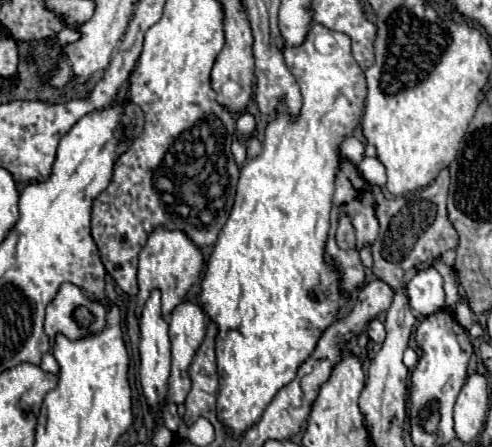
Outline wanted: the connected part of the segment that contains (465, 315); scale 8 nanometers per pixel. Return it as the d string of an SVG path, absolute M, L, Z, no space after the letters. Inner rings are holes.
M457 304L457 310L455 310L455 316L457 316L457 322L465 328L465 330L469 330L471 326L473 326L473 312L469 310L469 306L467 304Z

